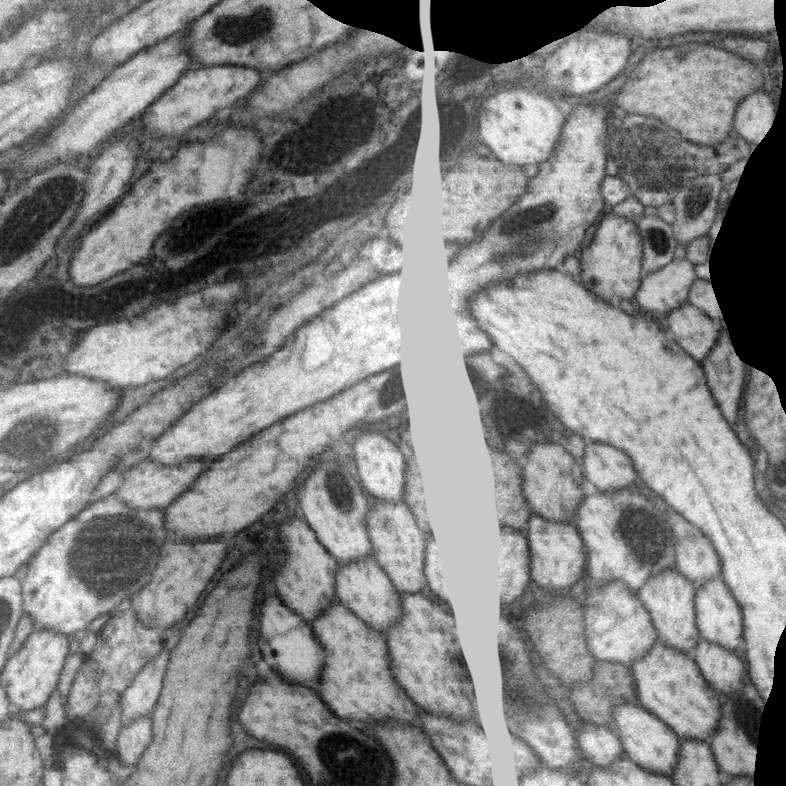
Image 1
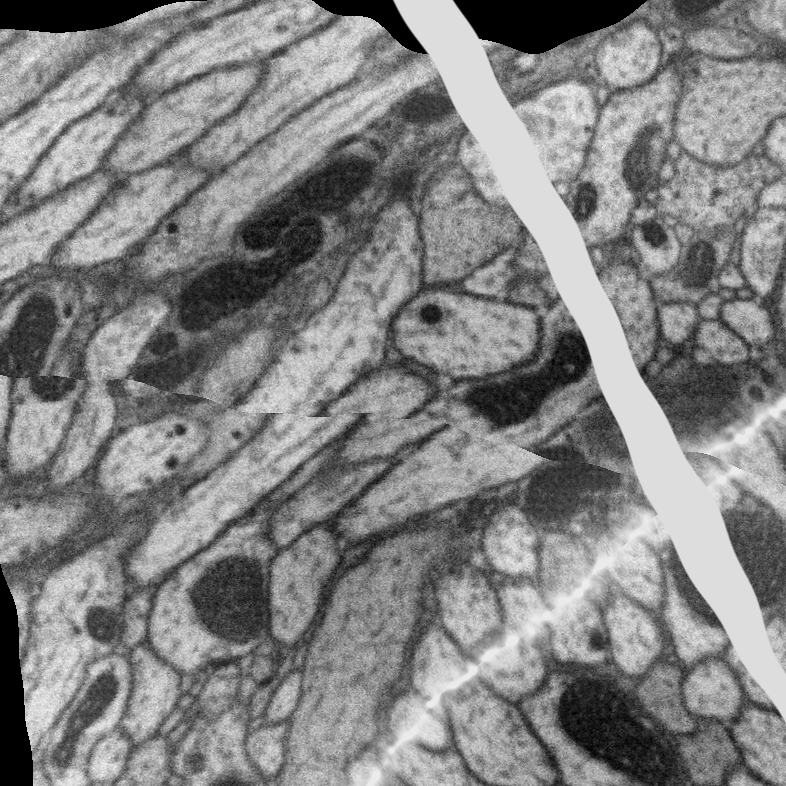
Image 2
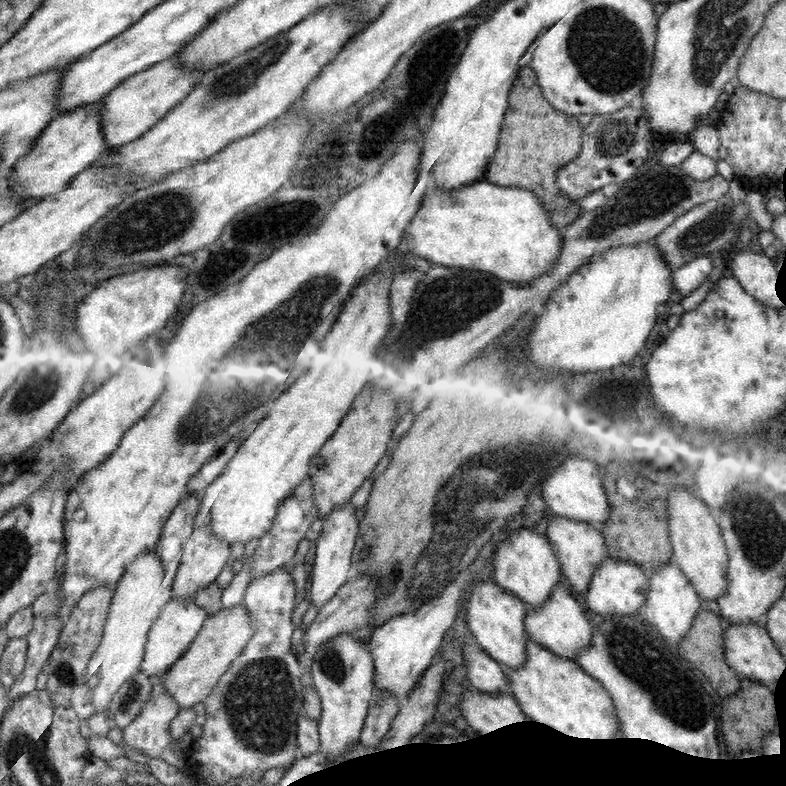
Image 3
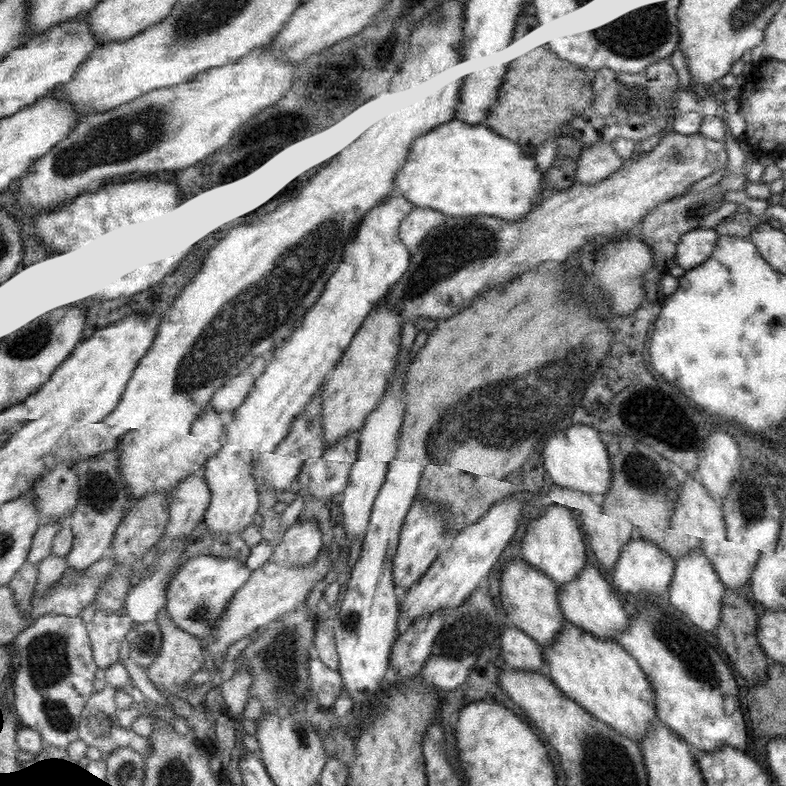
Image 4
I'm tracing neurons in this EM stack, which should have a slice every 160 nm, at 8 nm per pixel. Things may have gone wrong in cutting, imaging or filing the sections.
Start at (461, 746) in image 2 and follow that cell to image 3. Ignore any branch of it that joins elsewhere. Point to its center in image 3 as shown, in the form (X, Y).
(555, 693)

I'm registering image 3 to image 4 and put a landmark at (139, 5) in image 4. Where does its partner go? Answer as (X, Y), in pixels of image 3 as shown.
(126, 110)

